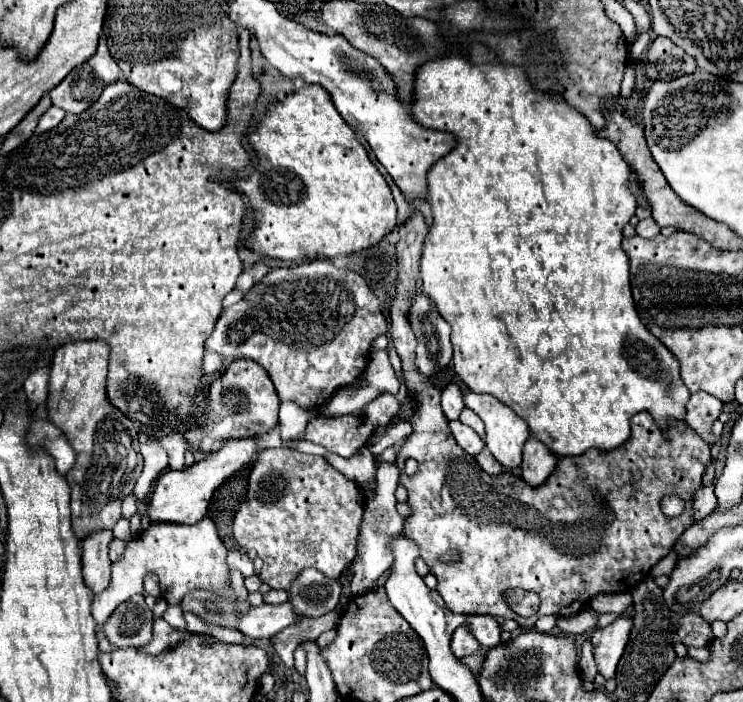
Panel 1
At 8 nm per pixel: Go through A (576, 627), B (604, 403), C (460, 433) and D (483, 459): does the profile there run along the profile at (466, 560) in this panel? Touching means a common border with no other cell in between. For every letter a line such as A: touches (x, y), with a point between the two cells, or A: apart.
A: touches (571, 615)
B: touches (630, 432)
C: touches (457, 442)
D: touches (485, 470)

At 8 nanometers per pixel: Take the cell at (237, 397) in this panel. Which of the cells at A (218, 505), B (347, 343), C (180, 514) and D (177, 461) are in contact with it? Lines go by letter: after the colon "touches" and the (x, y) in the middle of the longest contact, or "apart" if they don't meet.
A: apart
B: touches (265, 372)
C: touches (230, 438)
D: touches (187, 440)

